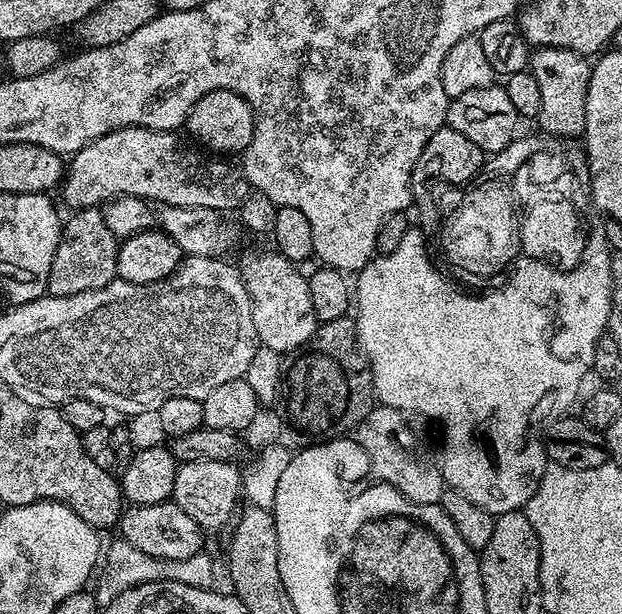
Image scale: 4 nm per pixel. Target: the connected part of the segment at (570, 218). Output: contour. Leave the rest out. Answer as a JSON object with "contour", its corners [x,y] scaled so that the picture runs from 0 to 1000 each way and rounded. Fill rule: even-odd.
{"contour":[[[859,249],[823,285],[822,303],[839,339],[836,409],[855,425],[875,427],[899,441],[918,441],[931,433],[944,404],[944,388],[931,375],[931,352],[923,332],[908,318],[879,306],[891,298],[883,283],[889,277],[892,261]]]}

